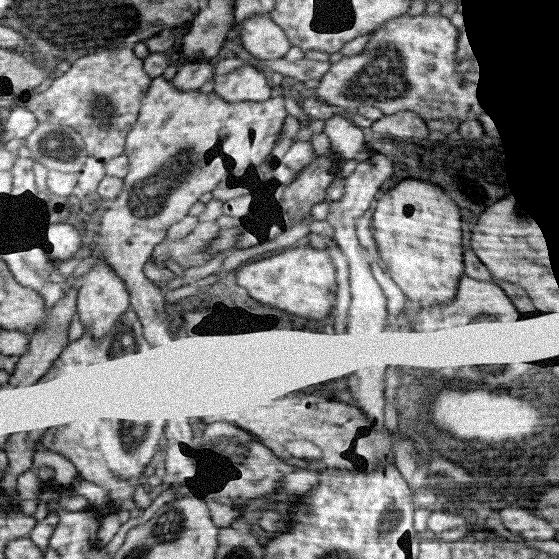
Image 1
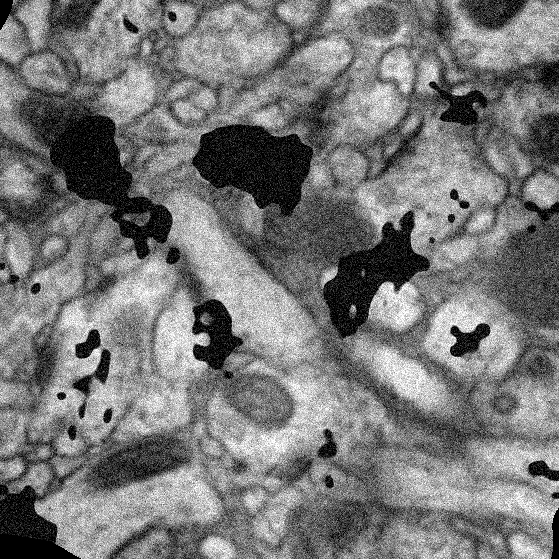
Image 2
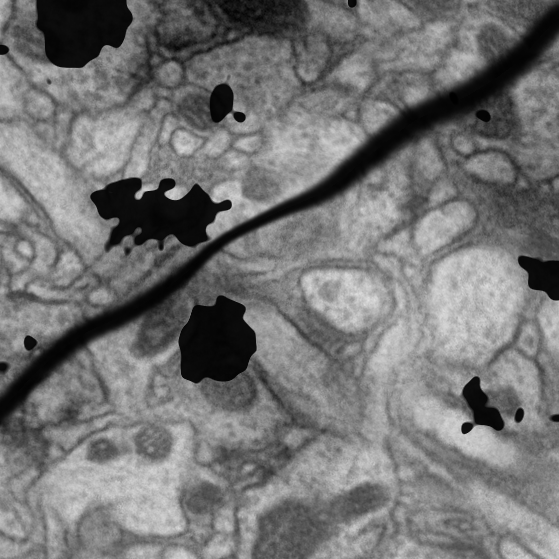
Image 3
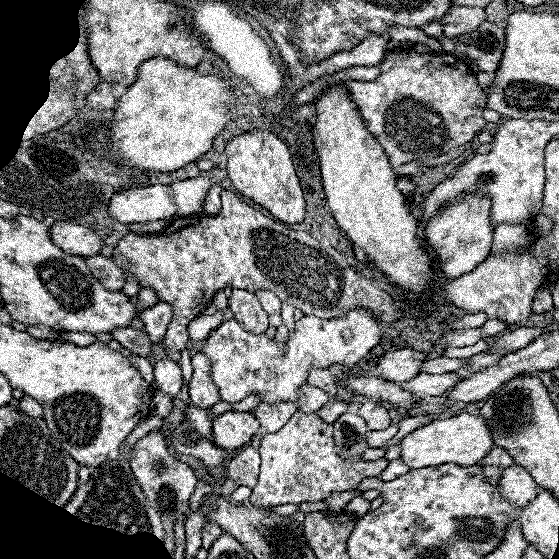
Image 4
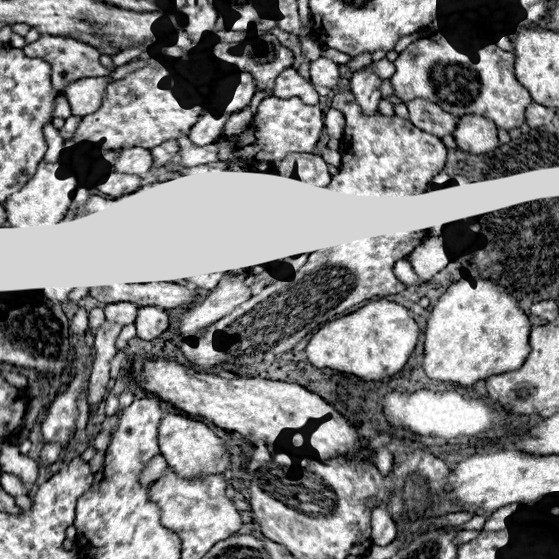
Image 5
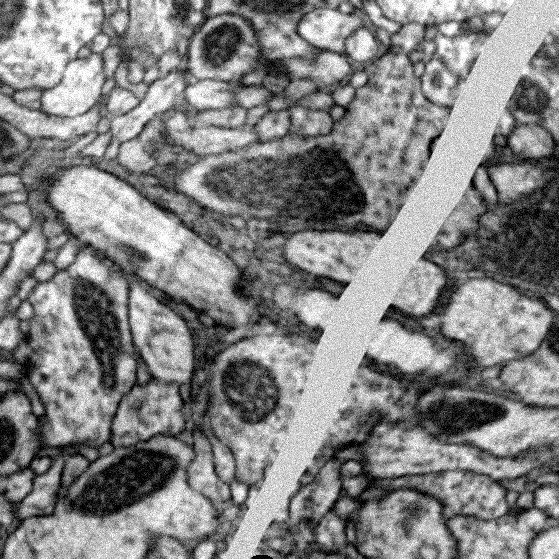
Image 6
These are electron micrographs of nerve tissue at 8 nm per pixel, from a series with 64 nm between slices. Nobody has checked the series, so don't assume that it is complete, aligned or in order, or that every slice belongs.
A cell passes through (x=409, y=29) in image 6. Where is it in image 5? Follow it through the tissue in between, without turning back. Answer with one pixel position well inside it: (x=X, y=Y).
(x=366, y=85)

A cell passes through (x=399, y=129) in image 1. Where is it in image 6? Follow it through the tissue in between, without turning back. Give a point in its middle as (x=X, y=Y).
(x=528, y=143)

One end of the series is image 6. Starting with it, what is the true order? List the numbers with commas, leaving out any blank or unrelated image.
6, 2, 5, 4, 3, 1

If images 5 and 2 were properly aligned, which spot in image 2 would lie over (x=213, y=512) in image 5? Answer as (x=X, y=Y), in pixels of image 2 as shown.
(x=167, y=405)

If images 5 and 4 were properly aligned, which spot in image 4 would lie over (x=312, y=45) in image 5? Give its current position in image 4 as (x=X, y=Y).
(x=159, y=402)

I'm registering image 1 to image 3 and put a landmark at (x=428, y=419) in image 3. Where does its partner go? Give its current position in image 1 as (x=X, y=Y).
(x=424, y=414)

